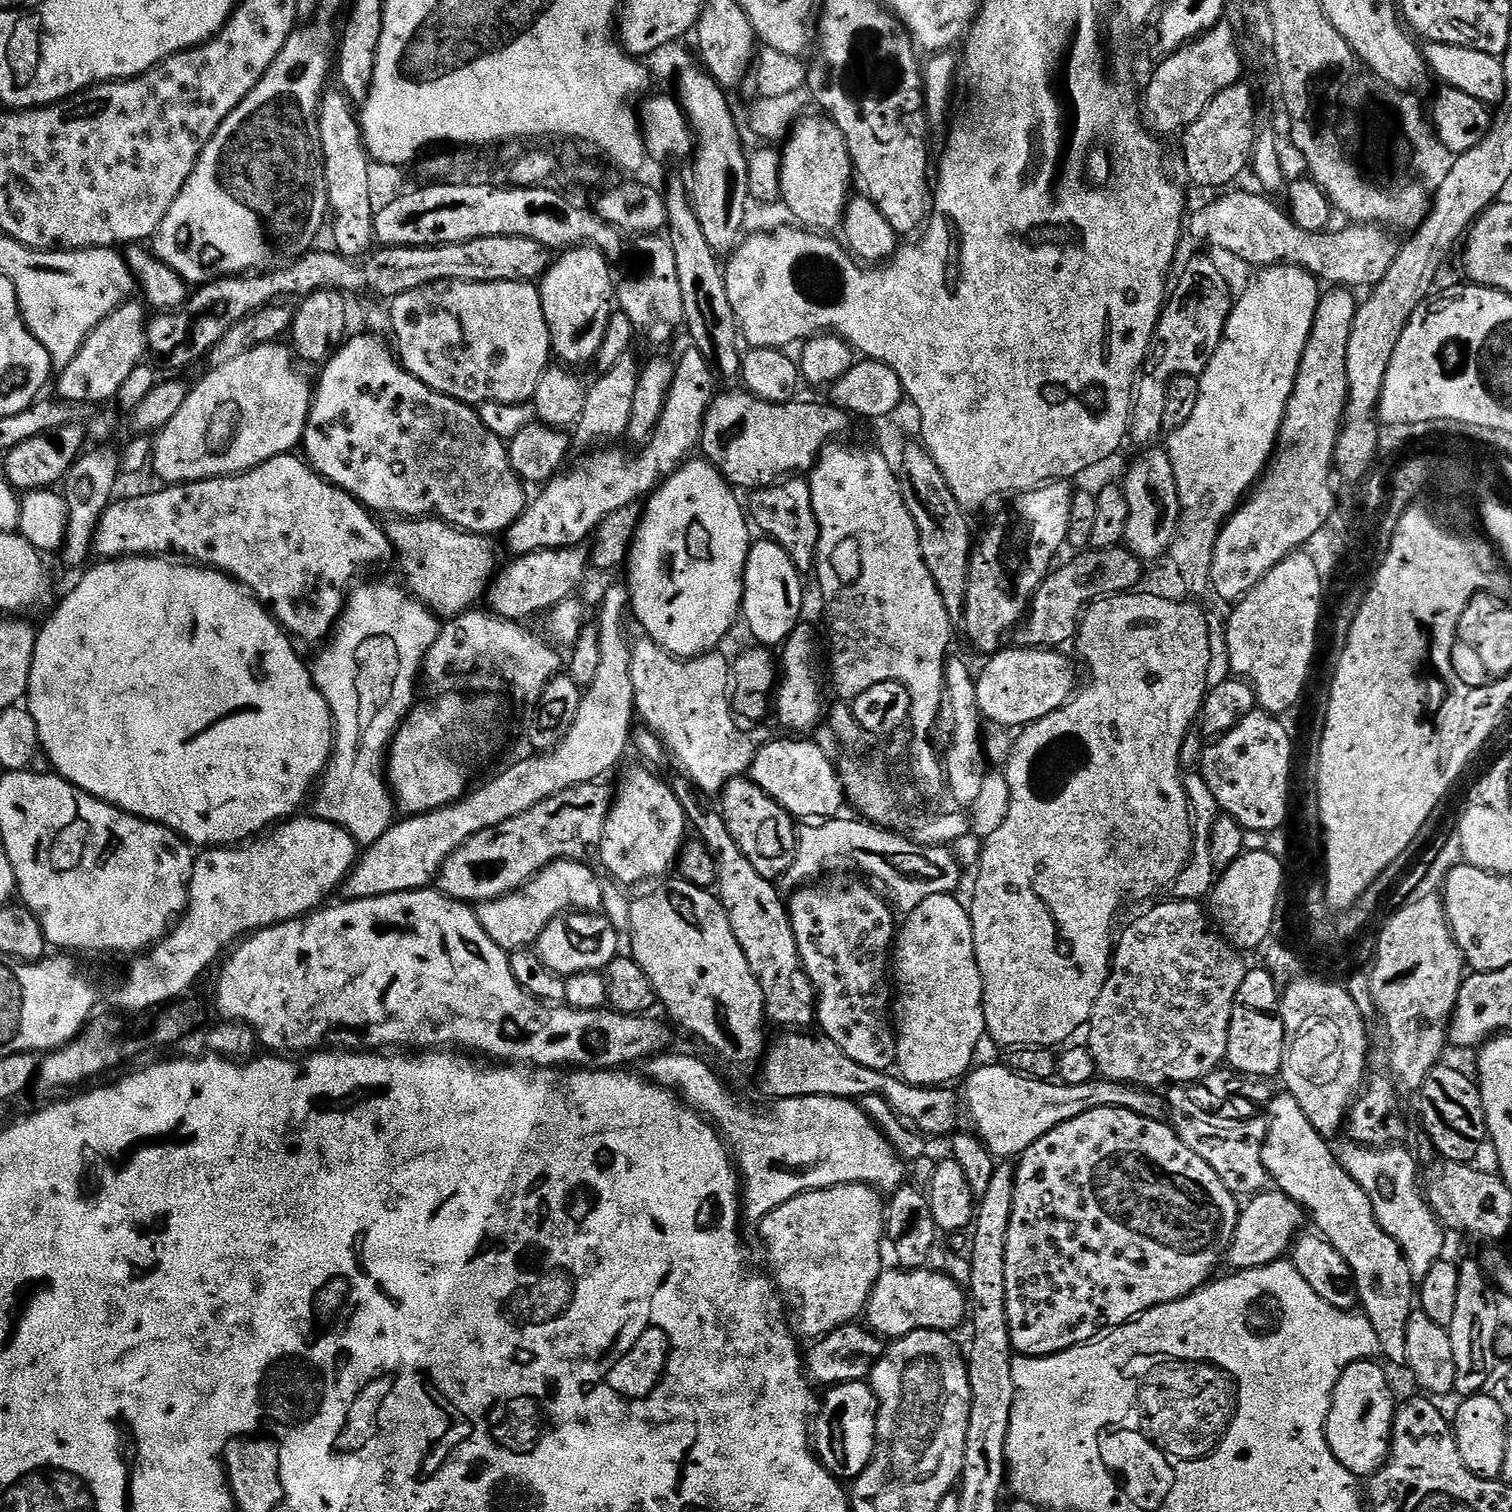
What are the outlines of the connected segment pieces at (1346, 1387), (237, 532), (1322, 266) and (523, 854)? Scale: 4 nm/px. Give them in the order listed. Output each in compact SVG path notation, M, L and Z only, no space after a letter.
M1359 1360L1341 1369L1324 1433L1331 1453L1357 1478L1372 1476L1388 1459L1395 1409L1396 1401L1386 1384L1381 1363Z
M296 454L275 456L248 472L241 472L238 476L205 478L196 480L192 484L164 486L161 487L161 492L148 492L145 496L132 496L129 500L117 499L109 504L108 509L105 510L98 522L94 545L95 555L100 555L97 556L100 558L119 558L122 556L163 557L165 554L171 554L173 557L195 562L205 568L215 568L217 572L224 572L233 580L243 584L267 608L268 613L277 620L280 627L295 637L297 641L305 640L308 644L317 643L316 645L319 645L331 637L336 621L344 613L344 601L347 600L349 591L353 587L354 581L352 579L359 574L360 568L368 568L371 564L382 563L388 555L390 557L393 555L394 549L391 541L388 540L385 529L380 524L378 526L372 521L375 520L373 513L369 512L364 505L356 501L348 492L343 492L342 489L335 488L335 486L328 483L313 468L308 467L307 463L299 455L297 456Z
M1232 190L1225 191L1223 194L1225 196L1220 196L1217 200L1212 200L1209 202L1205 208L1200 209L1193 217L1192 215L1188 220L1188 227L1190 226L1191 236L1204 243L1209 244L1212 248L1217 248L1220 252L1229 252L1232 256L1237 256L1244 264L1253 264L1253 269L1263 270L1271 269L1273 266L1283 266L1282 264L1297 264L1300 268L1305 268L1312 276L1317 276L1320 280L1325 280L1325 285L1328 286L1343 286L1349 290L1357 290L1356 288L1364 288L1363 290L1371 289L1378 282L1382 282L1382 278L1386 274L1386 270L1390 270L1390 266L1394 262L1398 251L1397 241L1392 241L1393 233L1391 231L1385 230L1375 224L1358 224L1355 222L1349 223L1347 226L1349 228L1344 228L1341 232L1332 232L1333 230L1325 230L1323 232L1307 232L1299 228L1297 224L1294 223L1291 216L1288 215L1287 211L1283 207L1280 208L1275 204L1275 199L1269 198L1267 195L1261 194L1259 191L1256 192L1230 192Z
M604 782L570 786L570 790L562 790L562 794L554 794L546 802L538 802L538 806L530 806L526 814L474 834L474 838L446 858L440 868L438 890L452 900L479 906L518 890L554 862L587 861L587 856L600 847L613 799L613 789L608 789Z

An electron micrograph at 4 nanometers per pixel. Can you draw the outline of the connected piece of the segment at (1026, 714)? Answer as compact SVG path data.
M1015 646L993 653L975 679L977 706L983 719L1008 728L1024 728L1064 707L1077 685L1073 666L1061 654L1055 649Z

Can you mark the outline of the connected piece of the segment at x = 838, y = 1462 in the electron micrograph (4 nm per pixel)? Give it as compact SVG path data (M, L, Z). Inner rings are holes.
M862 1380L838 1384L825 1392L828 1393L819 1401L810 1429L812 1450L831 1476L841 1482L852 1482L862 1474L862 1470L866 1470L876 1449L876 1415L880 1403L871 1383Z

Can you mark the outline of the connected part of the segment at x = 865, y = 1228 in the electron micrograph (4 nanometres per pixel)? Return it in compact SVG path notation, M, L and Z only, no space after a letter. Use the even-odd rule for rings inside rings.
M839 1184L833 1188L819 1188L798 1194L790 1198L790 1202L782 1202L778 1210L766 1214L766 1218L759 1221L764 1260L769 1268L767 1271L775 1287L777 1284L781 1294L788 1299L788 1304L796 1315L795 1331L801 1337L826 1336L835 1328L859 1321L865 1315L872 1288L882 1271L880 1239L883 1241L886 1236L885 1211L886 1204L881 1193L869 1184Z

